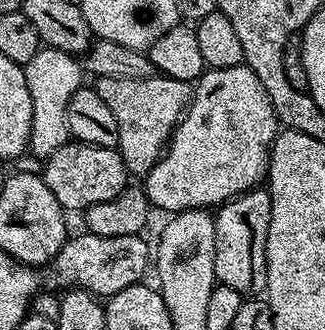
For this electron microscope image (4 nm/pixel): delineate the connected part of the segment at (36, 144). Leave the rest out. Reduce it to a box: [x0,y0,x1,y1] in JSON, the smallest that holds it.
[23,47,82,159]

